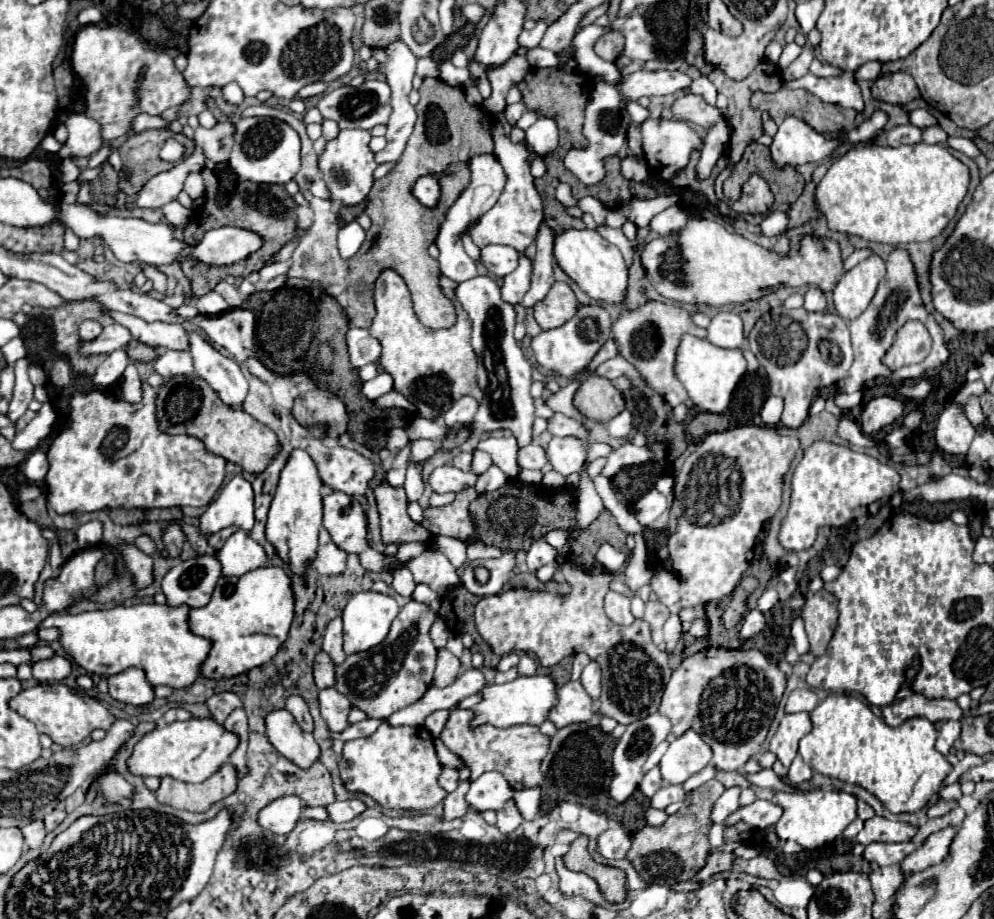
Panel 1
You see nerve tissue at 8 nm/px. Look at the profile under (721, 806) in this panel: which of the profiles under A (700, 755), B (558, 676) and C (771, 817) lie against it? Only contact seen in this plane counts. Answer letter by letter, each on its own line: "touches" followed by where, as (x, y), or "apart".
A: apart
B: apart
C: touches (731, 814)

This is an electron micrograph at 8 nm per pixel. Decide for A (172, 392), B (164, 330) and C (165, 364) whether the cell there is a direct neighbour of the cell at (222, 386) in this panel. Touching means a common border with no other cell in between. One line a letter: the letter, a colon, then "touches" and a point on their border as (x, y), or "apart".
A: touches (216, 393)
B: touches (188, 342)
C: touches (192, 362)

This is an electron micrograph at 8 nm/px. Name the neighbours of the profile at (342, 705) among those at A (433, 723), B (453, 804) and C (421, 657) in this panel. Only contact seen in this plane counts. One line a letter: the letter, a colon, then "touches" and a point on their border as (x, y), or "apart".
A: apart
B: apart
C: touches (344, 697)

